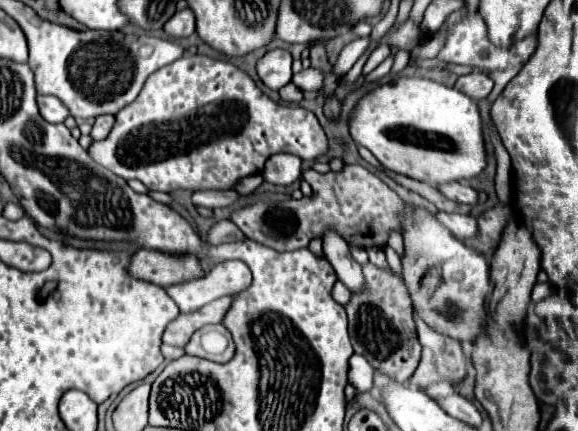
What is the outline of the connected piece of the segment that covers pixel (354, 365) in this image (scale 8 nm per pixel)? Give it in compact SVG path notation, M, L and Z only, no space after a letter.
M353 354L349 358L349 382L355 386L357 392L369 392L371 390L371 376L373 376L373 366L359 356Z

